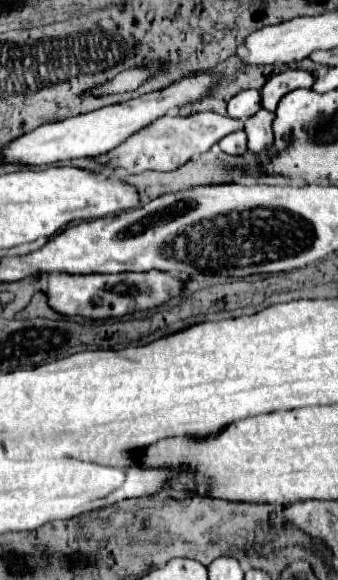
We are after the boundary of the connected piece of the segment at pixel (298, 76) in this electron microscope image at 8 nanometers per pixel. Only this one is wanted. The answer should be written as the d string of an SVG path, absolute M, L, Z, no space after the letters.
M286 70L282 74L276 74L260 90L262 106L266 110L274 112L278 102L282 100L282 96L286 96L288 92L292 92L296 88L312 88L312 84L314 84L314 76L306 70Z

